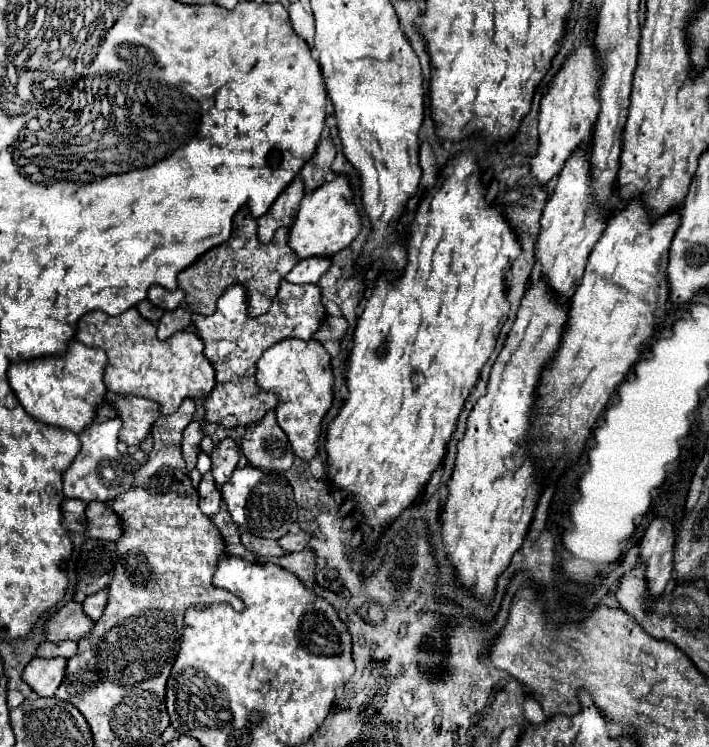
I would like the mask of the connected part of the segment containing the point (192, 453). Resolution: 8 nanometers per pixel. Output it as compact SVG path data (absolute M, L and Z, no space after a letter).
M191 422L185 432L183 432L183 440L181 440L181 448L183 448L183 458L187 462L187 470L193 470L197 464L197 454L199 454L199 442L203 438L203 432L199 428L197 422Z

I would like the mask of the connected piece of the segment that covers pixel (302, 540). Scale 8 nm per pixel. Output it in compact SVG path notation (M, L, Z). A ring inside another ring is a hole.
M297 532L297 534L283 536L277 544L281 548L285 548L287 552L299 552L299 550L303 550L307 546L307 542L309 542L309 536L305 532Z

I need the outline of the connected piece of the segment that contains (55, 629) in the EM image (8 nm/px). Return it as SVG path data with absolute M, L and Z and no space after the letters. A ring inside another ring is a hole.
M67 602L63 608L53 612L45 622L45 638L49 642L63 642L63 640L81 640L93 628L93 620L89 620L77 602Z

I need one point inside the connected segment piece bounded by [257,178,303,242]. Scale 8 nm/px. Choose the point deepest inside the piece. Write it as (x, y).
(283, 212)

